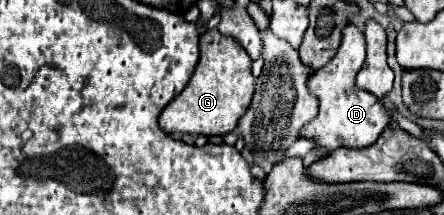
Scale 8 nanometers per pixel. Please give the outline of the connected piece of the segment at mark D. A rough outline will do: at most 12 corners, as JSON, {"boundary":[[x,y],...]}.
{"boundary":[[348,25],[338,55],[308,77],[320,111],[302,129],[322,155],[368,147],[384,105],[356,87],[364,35]]}

